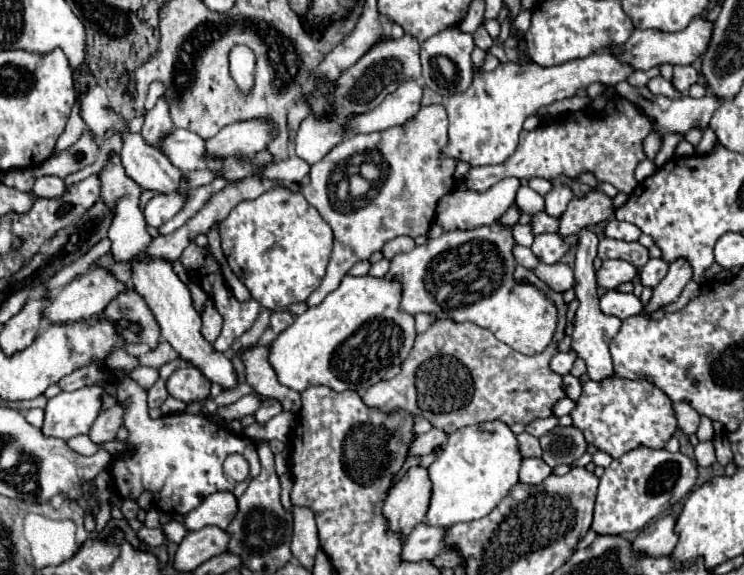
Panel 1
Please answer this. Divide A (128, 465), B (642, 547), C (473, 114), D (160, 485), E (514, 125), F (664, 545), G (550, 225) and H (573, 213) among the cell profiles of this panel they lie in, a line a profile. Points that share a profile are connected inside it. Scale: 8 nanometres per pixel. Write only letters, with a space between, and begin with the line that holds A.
A D
B F
C E
G
H

